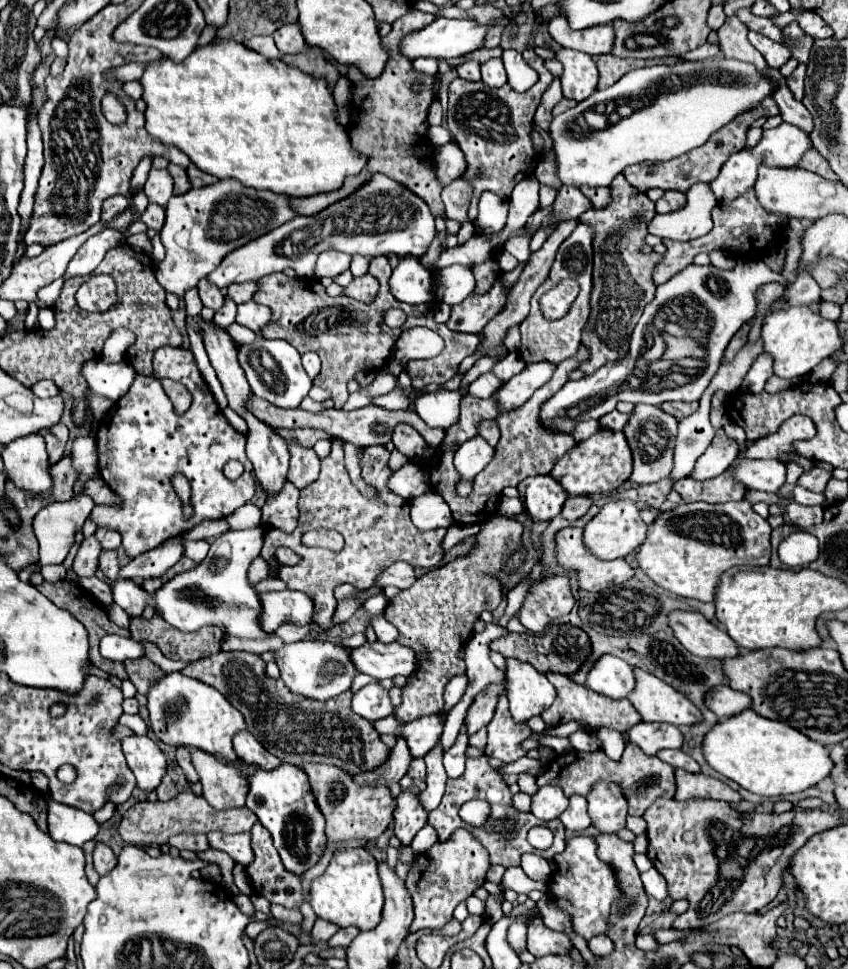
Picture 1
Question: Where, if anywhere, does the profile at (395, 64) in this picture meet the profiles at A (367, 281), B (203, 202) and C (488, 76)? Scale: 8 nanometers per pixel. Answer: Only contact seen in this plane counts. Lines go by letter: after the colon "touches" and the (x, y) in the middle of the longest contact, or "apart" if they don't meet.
A: apart
B: touches (291, 208)
C: apart

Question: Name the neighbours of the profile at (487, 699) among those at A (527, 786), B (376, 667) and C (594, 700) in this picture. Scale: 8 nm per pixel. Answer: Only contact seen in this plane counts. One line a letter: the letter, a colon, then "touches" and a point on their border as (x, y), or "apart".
A: apart
B: apart
C: apart

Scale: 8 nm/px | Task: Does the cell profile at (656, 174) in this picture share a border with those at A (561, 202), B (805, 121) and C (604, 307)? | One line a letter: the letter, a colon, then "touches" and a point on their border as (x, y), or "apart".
A: apart
B: touches (777, 105)
C: touches (630, 185)

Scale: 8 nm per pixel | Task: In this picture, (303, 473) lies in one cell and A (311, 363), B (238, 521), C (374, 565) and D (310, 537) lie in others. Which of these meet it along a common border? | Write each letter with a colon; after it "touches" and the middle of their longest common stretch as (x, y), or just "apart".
A: apart
B: apart
C: touches (315, 480)
D: apart

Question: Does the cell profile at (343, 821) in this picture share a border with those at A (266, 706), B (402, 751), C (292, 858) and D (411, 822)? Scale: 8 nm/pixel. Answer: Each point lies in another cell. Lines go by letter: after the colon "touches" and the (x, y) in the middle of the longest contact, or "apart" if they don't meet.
A: touches (328, 763)
B: touches (366, 783)
C: touches (315, 802)
D: touches (393, 812)

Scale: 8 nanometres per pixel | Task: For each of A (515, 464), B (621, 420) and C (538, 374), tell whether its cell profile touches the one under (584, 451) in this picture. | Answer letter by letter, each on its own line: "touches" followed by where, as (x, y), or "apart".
A: touches (561, 457)
B: touches (611, 429)
C: apart

